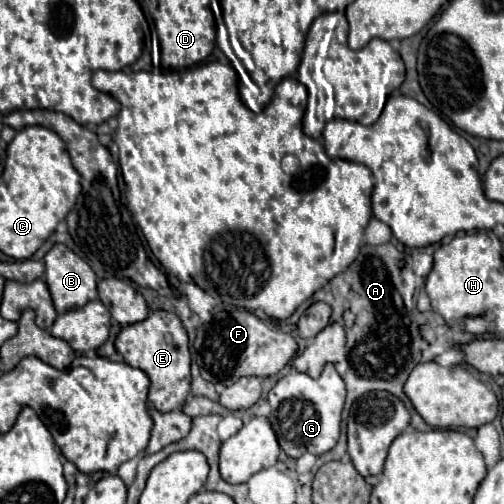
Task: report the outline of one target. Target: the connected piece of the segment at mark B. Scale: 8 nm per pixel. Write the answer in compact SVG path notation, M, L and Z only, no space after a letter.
M55 244L45 254L45 282L59 314L97 298L95 272L65 244Z

